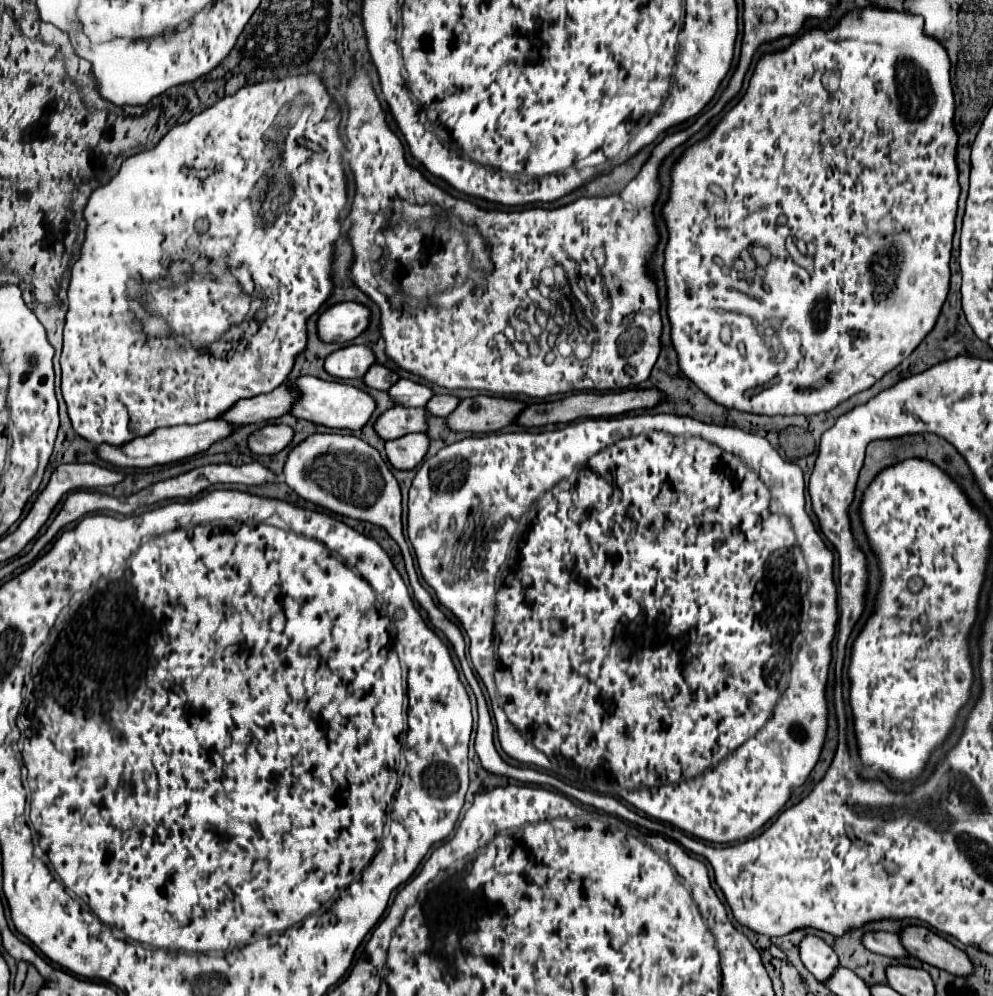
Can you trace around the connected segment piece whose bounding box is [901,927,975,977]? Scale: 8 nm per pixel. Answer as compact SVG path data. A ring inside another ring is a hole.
M907 927L901 933L901 941L913 957L933 967L939 967L951 975L967 977L967 975L973 975L975 971L973 963L961 949L953 947L949 941L945 941L931 929Z

